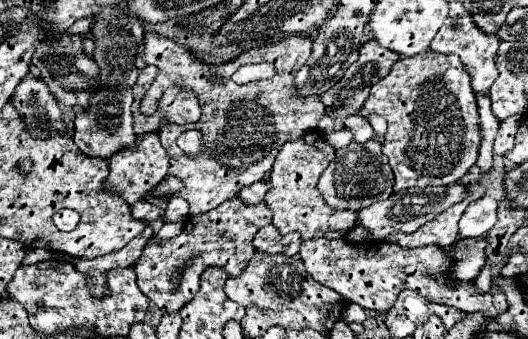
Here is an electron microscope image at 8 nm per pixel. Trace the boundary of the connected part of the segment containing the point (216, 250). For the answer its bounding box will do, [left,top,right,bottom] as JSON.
[135,198,271,314]

